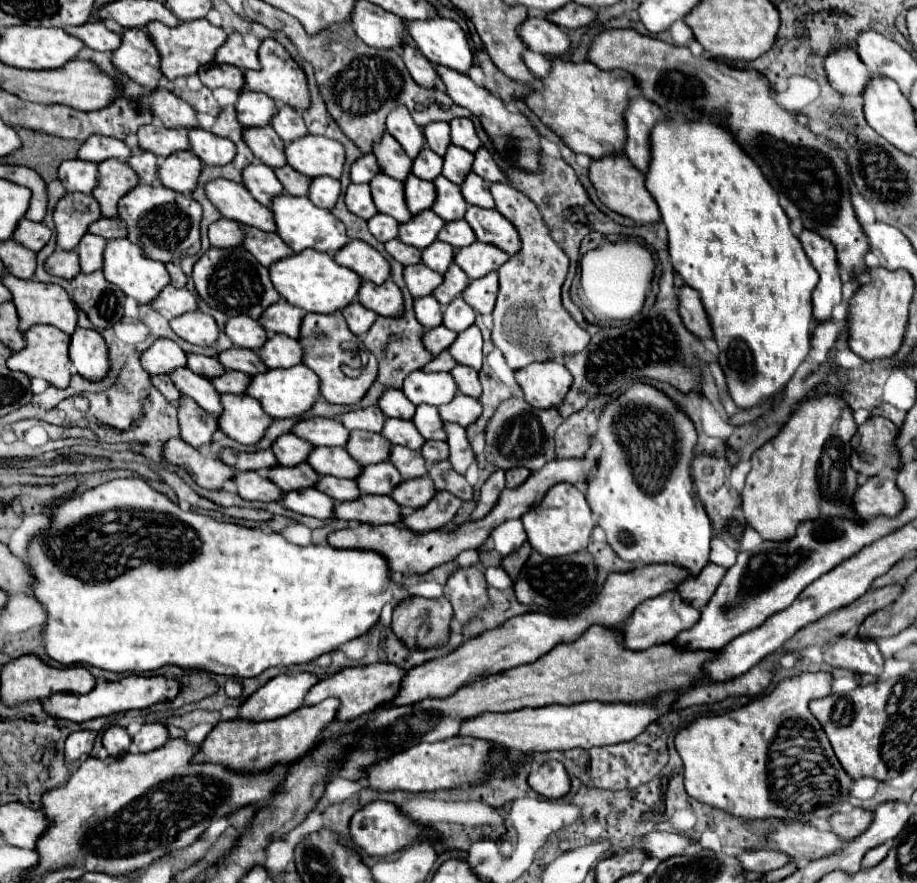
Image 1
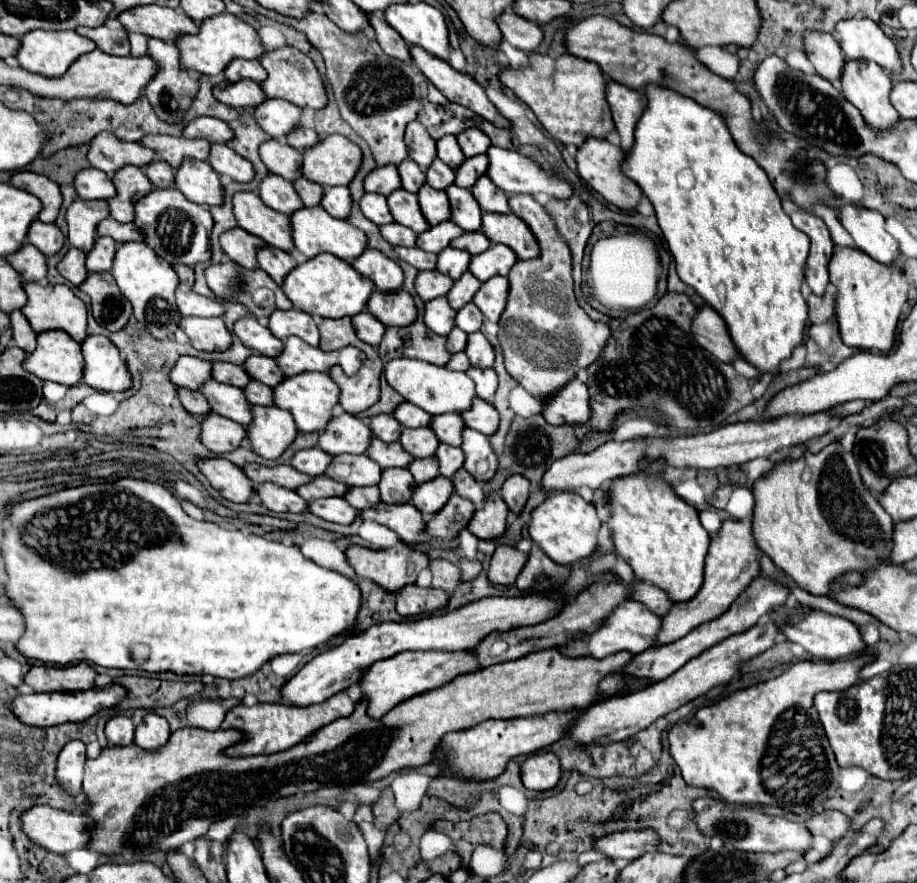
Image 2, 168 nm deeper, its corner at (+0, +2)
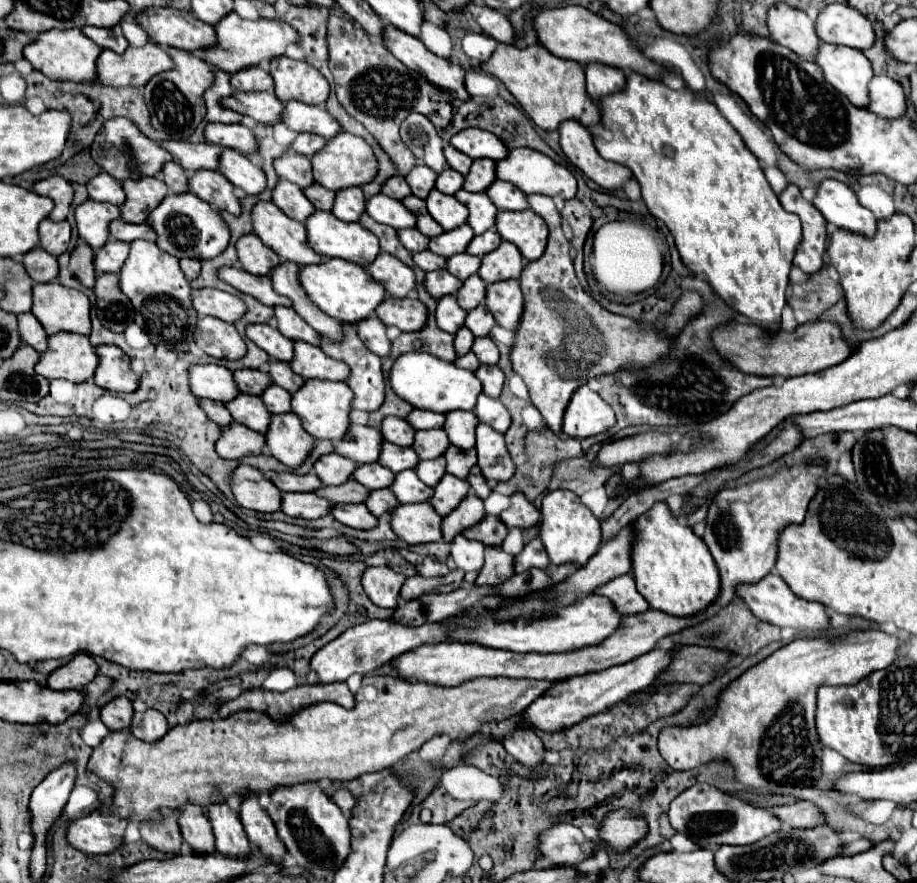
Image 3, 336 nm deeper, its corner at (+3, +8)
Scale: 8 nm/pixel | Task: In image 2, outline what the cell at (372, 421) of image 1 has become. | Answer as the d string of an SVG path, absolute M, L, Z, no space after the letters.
M380 413L378 417L370 417L370 429L374 433L374 437L392 443L398 441L400 433L402 433L402 425L388 413Z

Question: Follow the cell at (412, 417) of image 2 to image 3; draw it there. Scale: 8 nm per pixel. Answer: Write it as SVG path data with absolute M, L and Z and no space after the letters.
M413 409L411 415L407 417L407 421L409 421L415 429L441 429L443 423L445 423L445 415L435 415L433 411Z

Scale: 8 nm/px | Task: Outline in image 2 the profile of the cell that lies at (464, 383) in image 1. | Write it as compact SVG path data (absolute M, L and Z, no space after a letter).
M470 367L466 371L466 375L476 383L476 395L484 401L492 401L490 397L494 397L496 387L498 387L498 379L494 369L480 369L480 367Z

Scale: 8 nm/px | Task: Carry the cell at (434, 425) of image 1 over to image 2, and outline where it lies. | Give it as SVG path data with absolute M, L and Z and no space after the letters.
M444 413L444 415L438 415L438 417L432 417L430 421L430 429L434 431L434 435L442 441L442 443L448 443L448 445L454 445L454 447L460 447L462 443L462 419L458 413Z

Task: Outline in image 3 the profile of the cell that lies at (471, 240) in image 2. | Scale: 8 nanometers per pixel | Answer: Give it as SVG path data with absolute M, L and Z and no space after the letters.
M489 229L489 231L485 231L483 235L473 237L473 241L471 241L471 243L469 243L469 247L467 247L467 253L469 253L469 255L483 257L483 255L487 255L487 253L495 251L495 249L499 247L499 243L501 243L501 241L503 241L503 239L501 239L501 235L499 235L495 229Z

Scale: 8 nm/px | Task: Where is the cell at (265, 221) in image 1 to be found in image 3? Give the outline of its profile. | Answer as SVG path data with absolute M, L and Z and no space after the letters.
M259 201L253 209L255 235L271 247L281 259L301 267L325 261L307 245L307 229L303 223L287 217L275 203Z

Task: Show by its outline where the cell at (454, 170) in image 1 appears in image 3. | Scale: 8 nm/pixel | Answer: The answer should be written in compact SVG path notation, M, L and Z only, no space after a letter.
M475 159L469 175L465 177L465 191L487 191L495 181L495 163L491 159Z

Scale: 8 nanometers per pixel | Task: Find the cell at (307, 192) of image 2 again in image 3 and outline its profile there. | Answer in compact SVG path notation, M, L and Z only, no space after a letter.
M317 183L307 187L303 193L319 211L331 211L331 207L335 203L335 191L327 191L325 187L319 187Z

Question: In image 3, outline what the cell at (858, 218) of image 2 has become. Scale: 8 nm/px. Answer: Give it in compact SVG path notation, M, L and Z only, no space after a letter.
M823 179L819 183L813 205L823 213L827 221L841 229L861 235L873 235L877 229L875 215L861 207L855 191L837 179Z

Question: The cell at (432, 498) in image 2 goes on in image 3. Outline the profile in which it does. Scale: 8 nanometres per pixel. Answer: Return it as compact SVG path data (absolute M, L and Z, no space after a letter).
M443 475L443 479L437 483L435 487L435 495L431 497L431 505L439 515L449 515L459 503L461 499L471 491L467 481L455 479L453 475Z

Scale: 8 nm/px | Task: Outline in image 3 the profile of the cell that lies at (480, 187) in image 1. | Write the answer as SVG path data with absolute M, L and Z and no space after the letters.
M495 181L489 189L487 195L491 197L491 201L503 209L503 211L525 211L529 207L527 203L527 195L521 193L513 183L505 183L505 181Z

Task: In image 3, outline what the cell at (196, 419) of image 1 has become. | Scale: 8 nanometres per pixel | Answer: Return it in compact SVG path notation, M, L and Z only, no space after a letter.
M231 423L229 427L223 427L223 433L215 443L217 455L233 461L239 461L247 455L261 455L263 447L265 447L265 437L239 423Z

